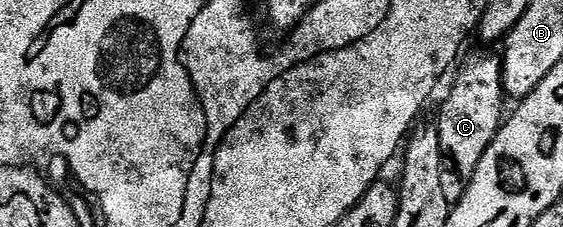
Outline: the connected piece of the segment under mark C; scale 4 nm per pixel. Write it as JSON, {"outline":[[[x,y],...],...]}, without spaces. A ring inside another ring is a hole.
{"outline":[[[473,56],[463,64],[460,65],[461,73],[454,80],[449,97],[441,106],[441,113],[435,117],[441,151],[447,161],[443,170],[443,194],[451,206],[465,197],[465,190],[469,187],[483,154],[487,154],[487,146],[491,146],[496,138],[507,112],[501,56]]]}

